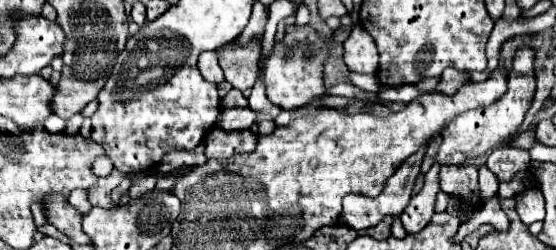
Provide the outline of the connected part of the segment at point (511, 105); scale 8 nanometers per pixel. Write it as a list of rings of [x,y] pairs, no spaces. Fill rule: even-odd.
[[[521,47],[515,55],[515,61],[508,73],[507,93],[505,97],[501,97],[497,103],[485,107],[485,109],[477,109],[477,111],[467,111],[465,115],[459,115],[457,119],[453,119],[441,133],[443,143],[439,147],[437,153],[437,161],[441,165],[461,165],[467,159],[475,159],[483,153],[487,153],[487,149],[497,147],[499,143],[503,143],[505,139],[509,139],[511,135],[515,135],[523,123],[523,117],[527,113],[527,109],[531,107],[533,95],[535,95],[535,73],[533,73],[533,49],[529,47]]]

